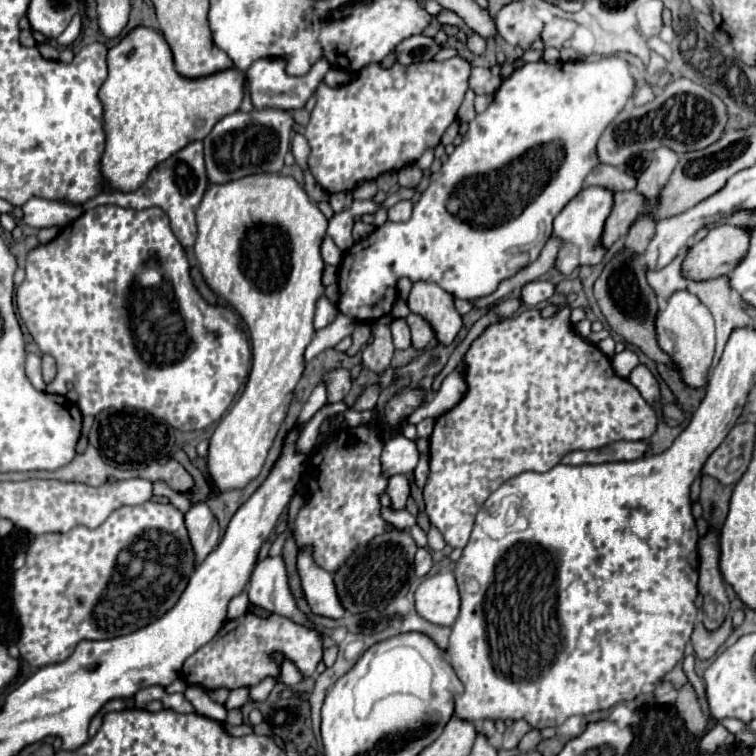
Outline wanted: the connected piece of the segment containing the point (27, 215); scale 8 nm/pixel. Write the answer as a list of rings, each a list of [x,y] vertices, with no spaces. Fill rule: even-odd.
[[[30,199],[22,205],[22,221],[30,227],[50,227],[50,225],[68,225],[82,215],[82,207],[66,205],[60,201],[48,199]]]

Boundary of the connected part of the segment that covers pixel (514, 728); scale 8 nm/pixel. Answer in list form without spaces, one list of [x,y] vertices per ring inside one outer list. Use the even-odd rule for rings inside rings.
[[[514,721],[506,731],[504,731],[504,743],[502,743],[502,749],[514,749],[520,739],[530,731],[532,727],[526,723],[526,721]]]

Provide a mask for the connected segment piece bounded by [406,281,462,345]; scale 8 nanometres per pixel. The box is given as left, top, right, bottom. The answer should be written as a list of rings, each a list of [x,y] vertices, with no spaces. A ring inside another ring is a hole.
[[[416,281],[408,295],[408,307],[412,313],[430,321],[436,331],[436,339],[444,345],[452,343],[462,327],[462,319],[454,307],[454,297],[436,283]]]

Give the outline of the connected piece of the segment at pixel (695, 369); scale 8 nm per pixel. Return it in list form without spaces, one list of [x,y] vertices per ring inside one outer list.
[[[688,291],[672,293],[666,307],[656,313],[656,337],[660,349],[670,357],[688,387],[698,389],[708,385],[708,371],[714,357],[714,319],[696,295]]]

